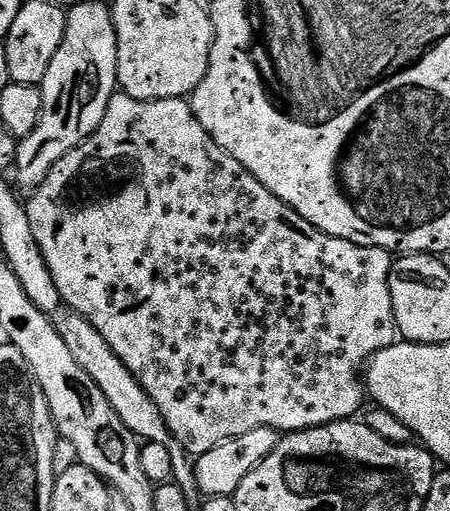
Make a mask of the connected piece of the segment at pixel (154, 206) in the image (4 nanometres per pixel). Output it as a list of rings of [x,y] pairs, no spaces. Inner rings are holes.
[[[123,92],[113,94],[110,104],[106,108],[106,116],[102,116],[102,124],[98,124],[98,128],[94,131],[92,137],[87,138],[81,146],[74,148],[66,156],[62,156],[62,160],[58,160],[58,164],[54,164],[52,171],[46,175],[40,186],[31,191],[31,194],[32,199],[26,202],[30,228],[33,230],[36,245],[41,250],[41,256],[45,258],[46,268],[49,269],[49,274],[61,294],[62,302],[84,317],[101,334],[102,339],[117,354],[122,364],[136,378],[136,381],[140,383],[140,386],[148,394],[148,398],[155,404],[157,412],[168,426],[171,441],[180,446],[187,455],[199,456],[210,452],[224,442],[234,440],[238,436],[246,436],[246,432],[254,432],[254,428],[270,428],[277,432],[309,430],[310,428],[325,426],[331,422],[346,422],[355,419],[361,413],[360,405],[366,402],[366,386],[362,381],[362,371],[373,354],[382,352],[388,346],[393,345],[398,338],[396,321],[392,311],[392,301],[390,300],[390,272],[394,261],[393,255],[382,248],[355,246],[350,244],[350,240],[335,238],[311,226],[302,216],[298,216],[298,212],[294,212],[285,202],[275,198],[253,174],[246,172],[246,168],[242,168],[242,164],[238,164],[238,160],[234,160],[234,156],[227,154],[209,136],[206,130],[198,124],[191,105],[185,99],[134,100],[130,95]]]

